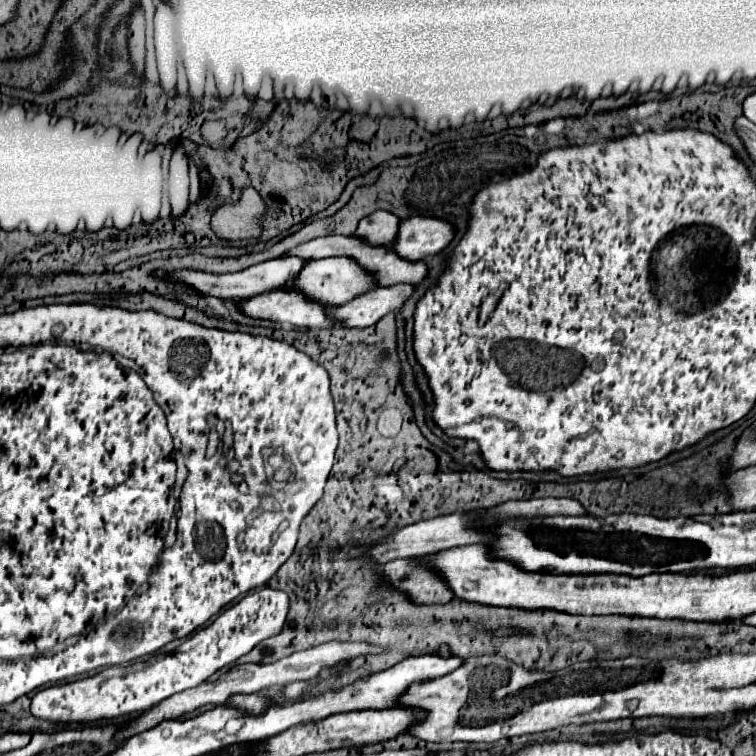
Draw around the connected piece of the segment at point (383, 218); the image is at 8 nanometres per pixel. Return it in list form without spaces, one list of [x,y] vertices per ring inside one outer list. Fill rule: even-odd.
[[[377,210],[363,218],[357,228],[357,236],[365,236],[373,244],[385,244],[393,240],[393,234],[397,234],[397,226],[401,220],[395,214],[389,214],[387,210]]]

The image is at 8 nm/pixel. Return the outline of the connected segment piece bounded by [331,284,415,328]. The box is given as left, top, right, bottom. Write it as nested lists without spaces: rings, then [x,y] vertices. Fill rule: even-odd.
[[[395,284],[395,286],[375,288],[367,294],[361,294],[353,302],[333,308],[331,316],[341,320],[343,326],[347,326],[347,328],[373,326],[385,314],[401,310],[413,292],[415,292],[413,284]]]

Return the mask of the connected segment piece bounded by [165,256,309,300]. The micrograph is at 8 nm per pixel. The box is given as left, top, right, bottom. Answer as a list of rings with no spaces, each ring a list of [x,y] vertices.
[[[285,256],[285,258],[273,258],[273,260],[267,260],[267,262],[261,262],[261,264],[249,266],[247,270],[241,270],[241,272],[235,272],[235,274],[219,274],[219,276],[217,276],[217,274],[207,274],[207,272],[183,270],[183,272],[177,272],[177,274],[165,276],[165,278],[185,282],[185,284],[193,286],[195,290],[199,290],[201,294],[205,294],[205,296],[237,298],[237,300],[243,300],[243,298],[251,298],[251,296],[257,296],[257,294],[263,294],[263,292],[269,292],[269,290],[285,288],[287,284],[291,284],[291,282],[297,278],[299,270],[303,270],[305,264],[309,264],[309,258]]]

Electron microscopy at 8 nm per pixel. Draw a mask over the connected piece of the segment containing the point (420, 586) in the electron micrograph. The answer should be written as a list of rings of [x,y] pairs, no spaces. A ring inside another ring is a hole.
[[[417,556],[417,558],[401,558],[401,560],[387,562],[381,568],[381,574],[395,588],[399,588],[401,592],[407,592],[417,604],[431,604],[431,602],[443,604],[443,602],[449,602],[453,598],[453,592],[449,590],[449,586],[445,586],[445,582],[441,582],[441,576],[429,566],[429,562],[423,556]]]

